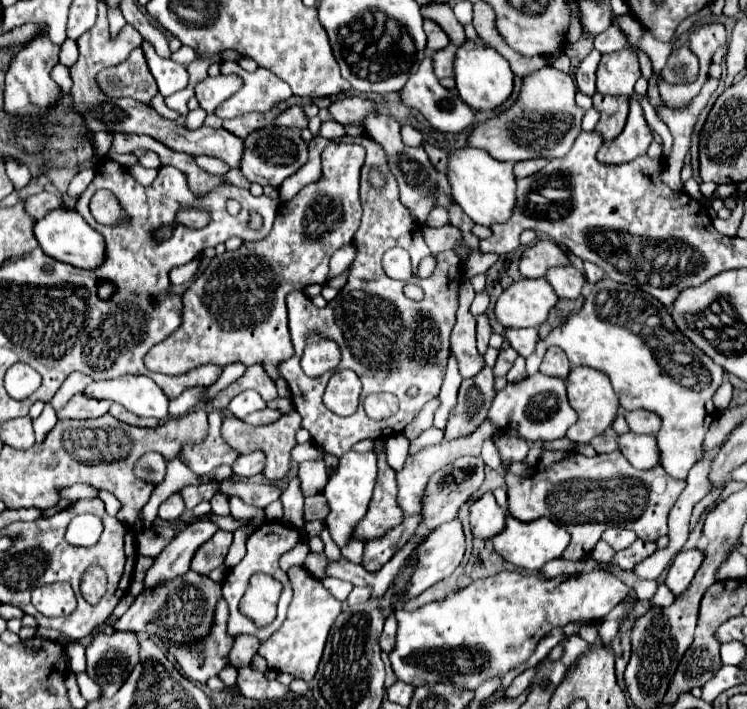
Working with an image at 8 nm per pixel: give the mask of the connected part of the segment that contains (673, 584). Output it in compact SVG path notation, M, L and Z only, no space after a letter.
M681 550L673 558L673 562L667 570L667 578L665 578L665 584L673 596L679 596L689 586L689 582L695 576L695 570L701 566L701 562L703 562L701 550Z

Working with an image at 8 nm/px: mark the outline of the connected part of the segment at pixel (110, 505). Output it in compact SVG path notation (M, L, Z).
M97 490L97 496L105 502L105 508L107 508L107 514L109 516L115 516L121 510L121 502L113 494L109 494L105 490Z

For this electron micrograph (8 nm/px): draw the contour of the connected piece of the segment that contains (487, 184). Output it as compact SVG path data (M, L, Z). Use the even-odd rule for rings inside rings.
M469 146L449 154L447 178L453 188L453 200L475 224L491 228L493 224L507 222L507 218L511 218L511 210L515 210L515 176L511 162L499 162L487 152Z

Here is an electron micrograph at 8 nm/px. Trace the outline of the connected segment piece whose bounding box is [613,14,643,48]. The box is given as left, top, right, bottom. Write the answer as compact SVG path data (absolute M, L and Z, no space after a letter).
M613 14L613 24L619 26L619 30L627 36L629 44L631 44L633 48L637 48L639 40L643 38L643 28L641 28L641 24L639 24L635 18L631 18L631 14L625 14L625 16Z

